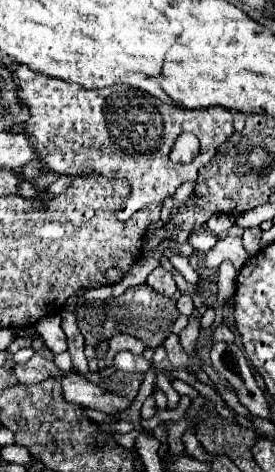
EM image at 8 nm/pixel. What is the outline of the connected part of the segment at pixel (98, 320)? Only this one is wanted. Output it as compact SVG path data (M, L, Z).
M139 284L133 288L127 288L117 298L113 296L107 300L95 300L93 304L83 304L81 310L77 312L77 326L85 336L87 346L95 346L101 340L109 340L115 334L131 334L135 338L141 338L145 346L157 348L165 340L165 336L171 334L171 326L177 320L177 316L179 316L179 310L173 298L167 298L155 292L149 284Z

